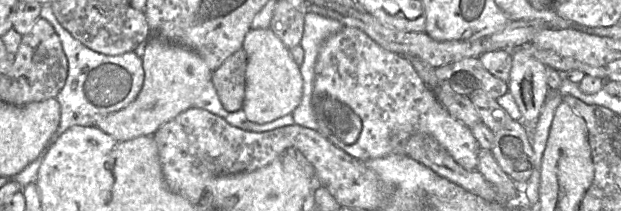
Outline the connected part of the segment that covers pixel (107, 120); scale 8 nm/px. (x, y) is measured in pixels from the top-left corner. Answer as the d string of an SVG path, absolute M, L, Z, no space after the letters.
M153 34L147 39L142 62L144 84L136 99L124 109L102 116L95 124L119 141L151 136L162 125L192 108L213 74L196 52Z

